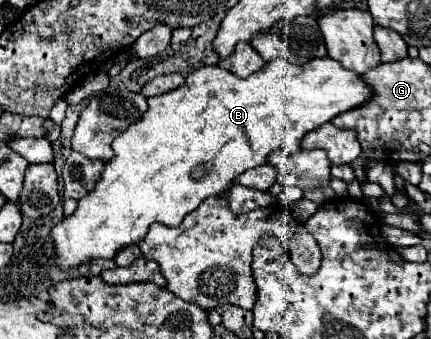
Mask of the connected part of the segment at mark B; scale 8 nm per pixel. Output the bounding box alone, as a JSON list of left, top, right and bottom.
[50,57,370,271]

